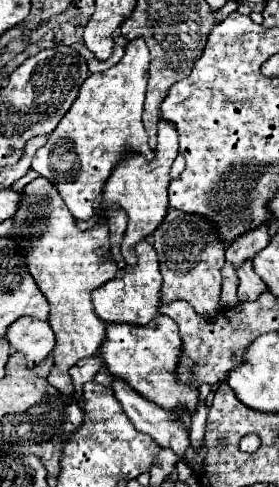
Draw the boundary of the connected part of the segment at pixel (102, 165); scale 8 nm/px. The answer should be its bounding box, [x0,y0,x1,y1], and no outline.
[32,39,154,221]

